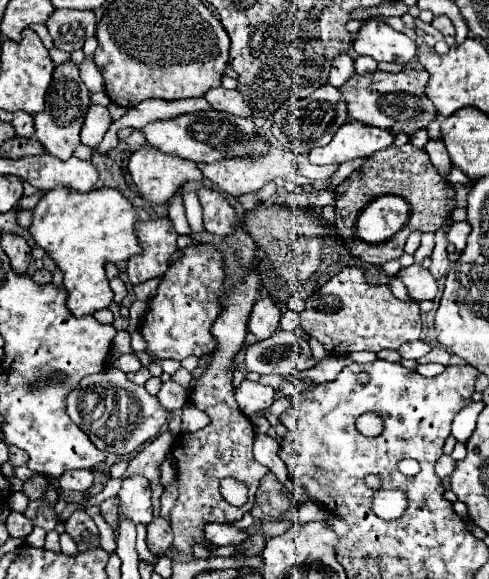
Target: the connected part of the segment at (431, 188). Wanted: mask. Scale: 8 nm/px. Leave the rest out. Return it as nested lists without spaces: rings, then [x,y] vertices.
[[[406,143],[402,147],[390,145],[382,151],[378,151],[376,155],[368,157],[364,163],[366,165],[356,169],[342,185],[336,187],[336,209],[340,209],[338,217],[336,217],[336,227],[340,231],[342,229],[350,231],[356,223],[356,217],[360,215],[360,209],[364,209],[372,199],[376,199],[378,195],[384,195],[384,193],[394,193],[398,197],[404,197],[410,203],[412,219],[416,219],[416,225],[418,225],[414,229],[436,231],[442,225],[442,221],[448,213],[448,197],[452,197],[452,191],[448,195],[448,191],[444,189],[444,181],[432,167],[426,151],[414,149],[410,143]]]

